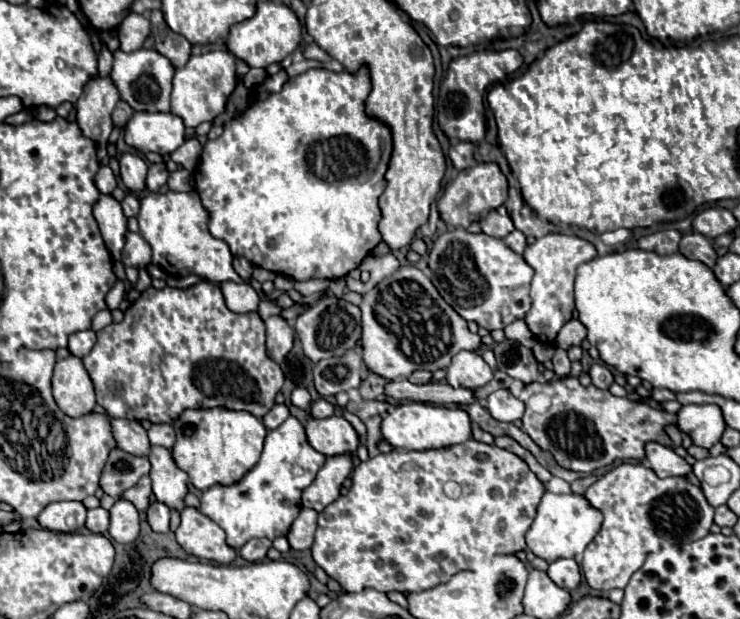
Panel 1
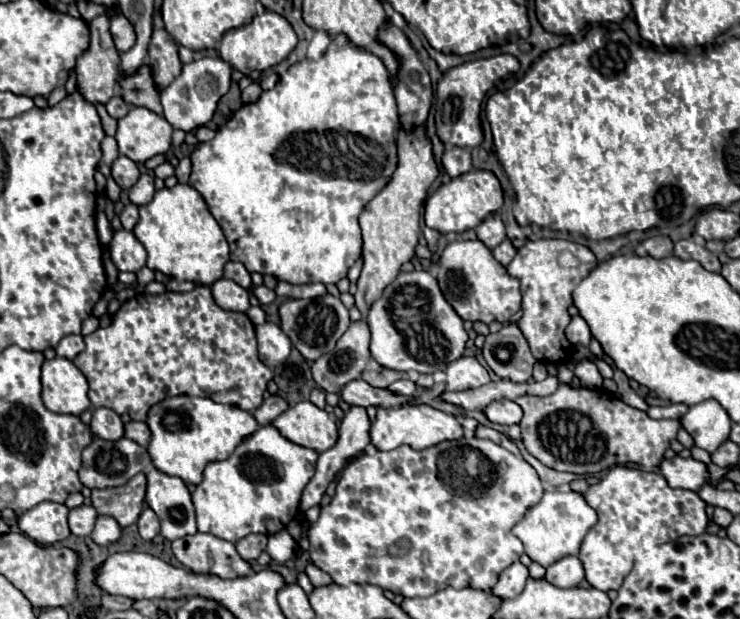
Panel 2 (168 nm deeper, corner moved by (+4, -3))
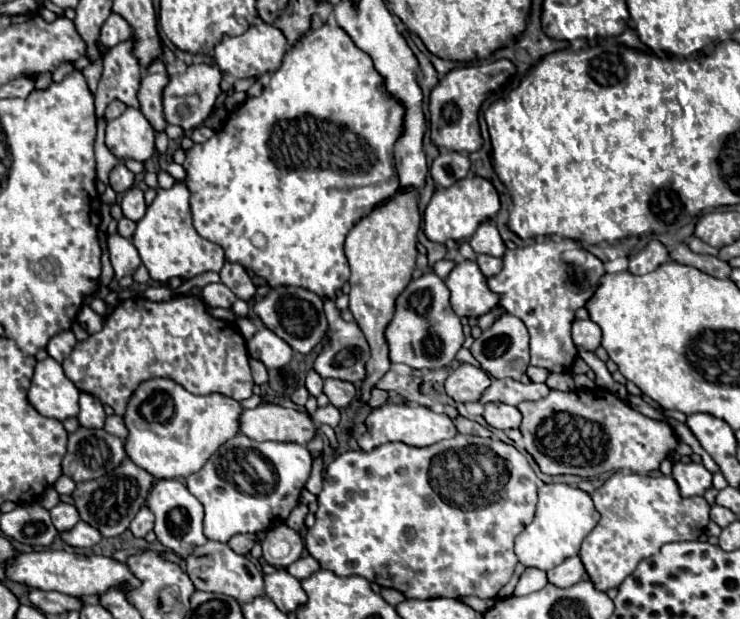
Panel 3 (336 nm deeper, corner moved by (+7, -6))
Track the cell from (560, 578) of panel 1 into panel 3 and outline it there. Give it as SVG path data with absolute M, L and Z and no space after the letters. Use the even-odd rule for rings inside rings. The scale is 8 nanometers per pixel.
M569 557L561 565L557 565L555 569L547 571L549 583L553 583L557 587L571 587L577 581L581 581L583 575L585 575L585 567L579 557Z

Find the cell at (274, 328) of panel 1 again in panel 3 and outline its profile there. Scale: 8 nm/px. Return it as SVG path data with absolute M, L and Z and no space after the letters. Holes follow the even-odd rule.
M269 329L257 331L255 337L247 341L247 347L249 353L255 359L263 361L267 369L281 369L293 357L293 349L281 337L275 337L275 333L271 333Z

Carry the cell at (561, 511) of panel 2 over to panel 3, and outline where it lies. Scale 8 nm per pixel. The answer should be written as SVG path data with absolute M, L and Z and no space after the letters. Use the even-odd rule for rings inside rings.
M567 483L541 485L535 519L515 539L515 553L519 557L519 563L523 563L525 567L541 569L541 571L549 571L557 567L567 557L573 557L579 553L581 541L597 525L597 521L599 521L599 513L589 493L569 487Z

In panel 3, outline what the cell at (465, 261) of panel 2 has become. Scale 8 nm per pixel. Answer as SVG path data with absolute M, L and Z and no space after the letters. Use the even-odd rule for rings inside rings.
M475 261L457 263L445 285L451 291L451 307L459 317L481 317L499 303L499 295L489 291L487 279Z

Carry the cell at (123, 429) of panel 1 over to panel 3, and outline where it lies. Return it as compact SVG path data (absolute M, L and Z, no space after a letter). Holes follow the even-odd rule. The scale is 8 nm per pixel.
M81 393L79 397L79 415L77 415L79 423L83 427L103 427L103 421L105 421L105 411L103 411L103 405L97 397L89 395L89 393Z

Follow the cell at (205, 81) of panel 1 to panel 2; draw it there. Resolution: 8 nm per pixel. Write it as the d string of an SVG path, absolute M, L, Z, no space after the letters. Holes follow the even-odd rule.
M220 56L216 58L200 58L190 64L184 64L182 74L162 90L162 106L164 106L164 118L178 130L192 132L206 122L210 122L218 100L228 92L230 88L230 72L232 66L222 60Z

